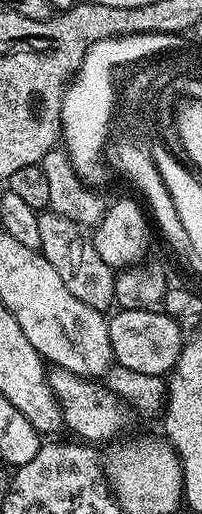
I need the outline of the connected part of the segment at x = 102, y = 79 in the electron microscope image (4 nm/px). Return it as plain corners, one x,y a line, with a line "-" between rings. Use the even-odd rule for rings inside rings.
146,34
146,39
139,35
130,35
130,41
124,38
116,38
116,45
110,40
98,41
92,45
85,53
84,61
81,62
80,69
77,70
74,77
67,84
66,90
70,95
62,95
61,101
61,123
62,131
96,131
102,127
108,111
108,105
112,101
112,89
110,89
110,75
113,67
130,67
130,59
154,53
164,47
172,47
178,43
179,34
-
92,99
92,101
88,101

